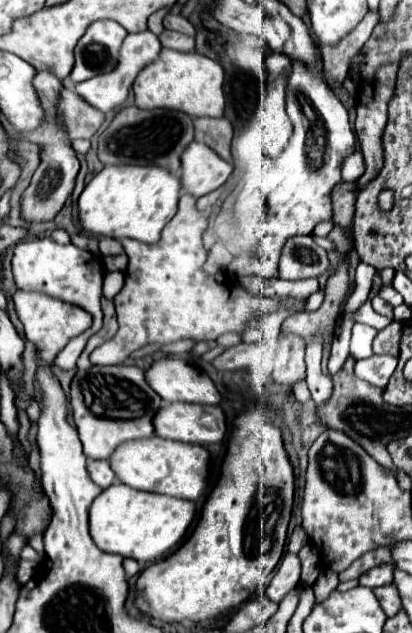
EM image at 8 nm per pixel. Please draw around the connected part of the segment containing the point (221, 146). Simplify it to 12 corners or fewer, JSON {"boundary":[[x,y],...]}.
{"boundary":[[195,118],[195,140],[231,162],[227,118]]}

